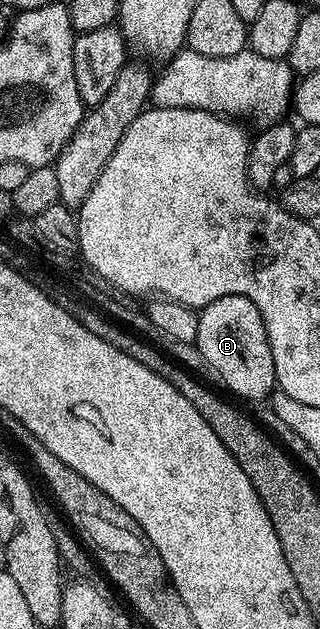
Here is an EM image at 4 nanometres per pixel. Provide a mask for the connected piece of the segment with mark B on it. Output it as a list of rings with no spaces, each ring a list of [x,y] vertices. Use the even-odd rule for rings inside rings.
[[[244,296],[217,298],[199,312],[199,325],[194,345],[203,355],[203,364],[223,379],[231,392],[243,400],[266,401],[276,391],[275,363],[265,334],[261,310]]]

